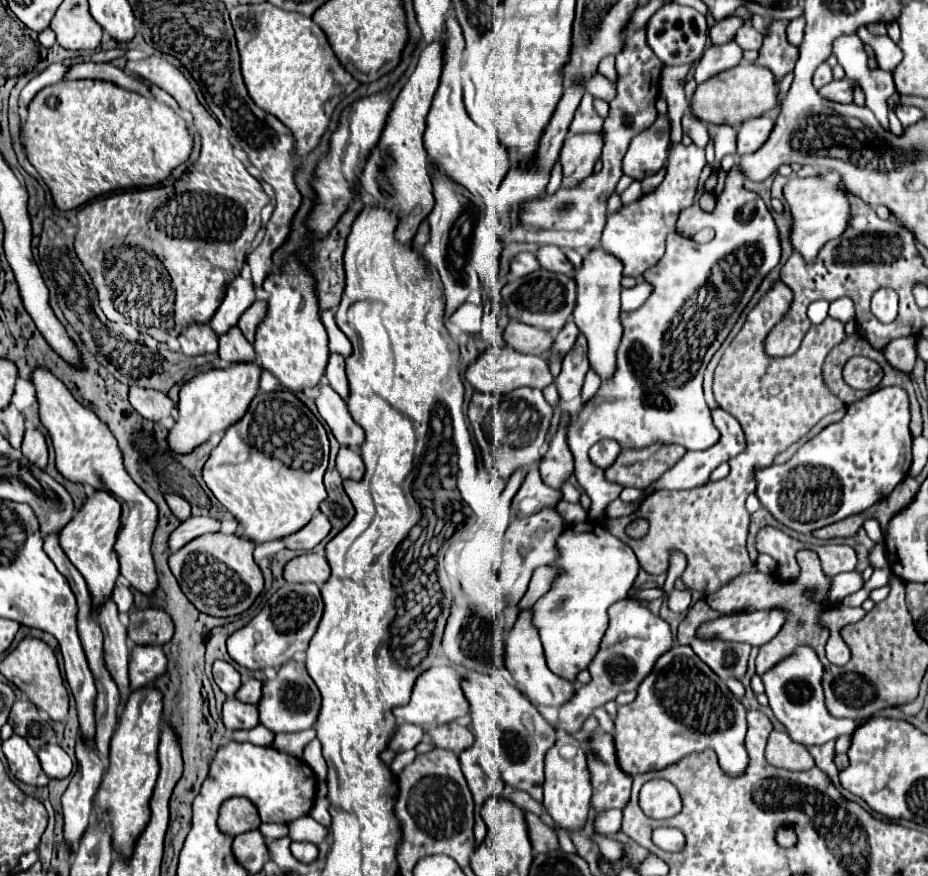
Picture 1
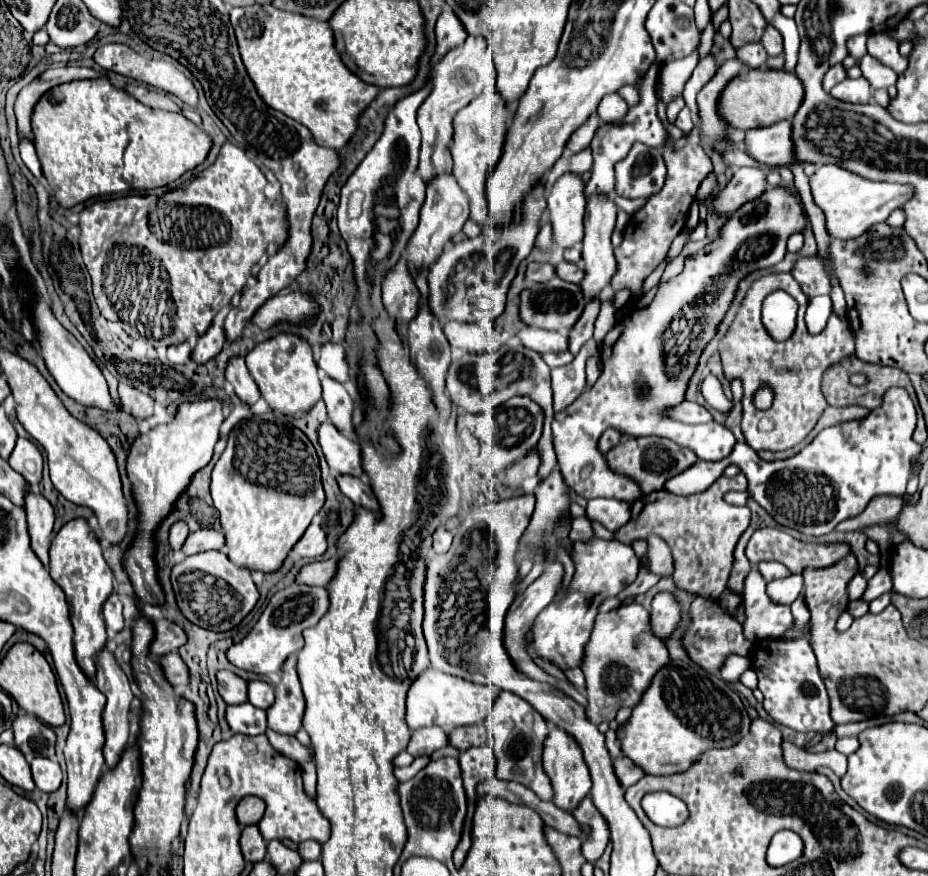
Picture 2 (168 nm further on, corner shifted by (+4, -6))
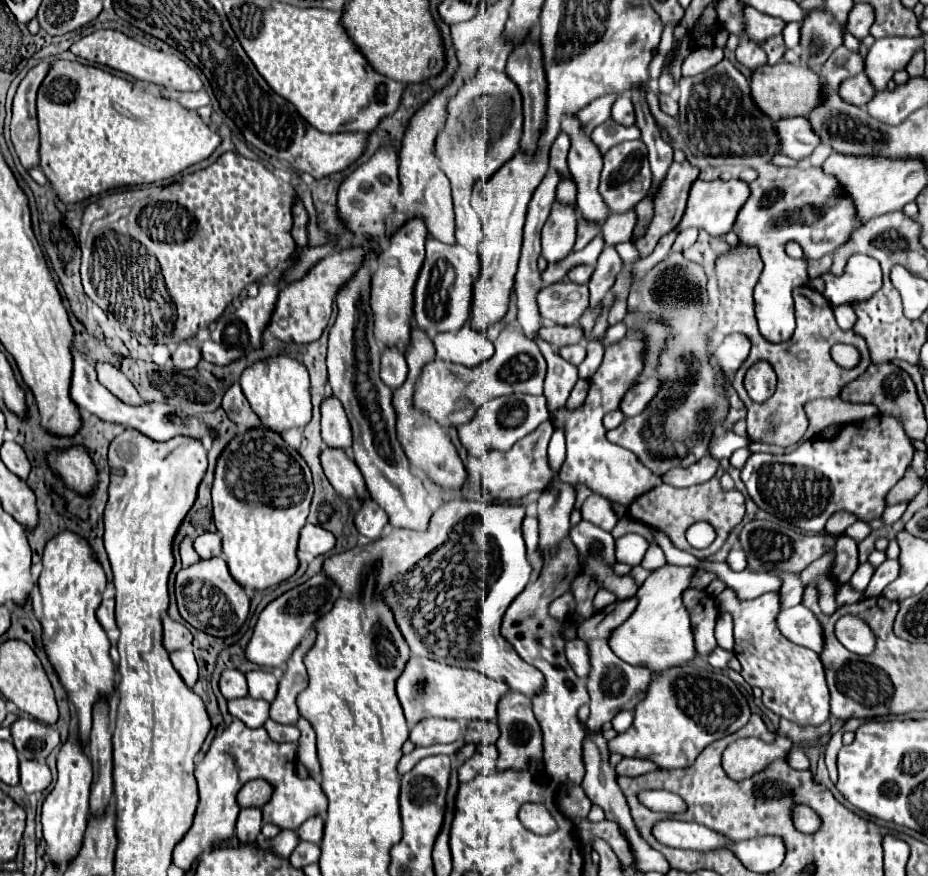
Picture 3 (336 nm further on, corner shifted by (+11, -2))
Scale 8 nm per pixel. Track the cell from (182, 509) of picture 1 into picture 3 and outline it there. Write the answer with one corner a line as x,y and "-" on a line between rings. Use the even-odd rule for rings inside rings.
184,539
184,541
180,543
180,555
182,555
184,567
190,567
190,565
194,565
194,563
200,561
196,549
192,547
192,539

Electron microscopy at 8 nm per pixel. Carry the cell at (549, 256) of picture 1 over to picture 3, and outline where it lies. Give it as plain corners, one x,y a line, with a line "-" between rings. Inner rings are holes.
578,265
574,267
570,273
568,273
568,279
574,281
574,283
588,283
590,277
594,273
594,267
592,265

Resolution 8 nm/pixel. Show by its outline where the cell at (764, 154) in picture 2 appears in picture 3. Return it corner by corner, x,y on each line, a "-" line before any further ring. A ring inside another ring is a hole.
792,117
776,121
776,129
780,131
780,153
792,159
806,159
822,141
810,127
806,117

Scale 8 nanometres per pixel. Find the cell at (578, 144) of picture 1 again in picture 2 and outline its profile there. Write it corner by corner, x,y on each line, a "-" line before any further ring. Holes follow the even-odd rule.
563,173
549,197
547,209
553,223
553,239
559,247
571,247
583,239
583,215
585,215
585,183
579,173

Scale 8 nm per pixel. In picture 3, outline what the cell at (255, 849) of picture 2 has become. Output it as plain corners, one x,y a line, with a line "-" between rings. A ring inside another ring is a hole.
244,807
240,809
238,823
236,823
236,837
242,843
252,843
260,835
262,827
262,811
256,807

